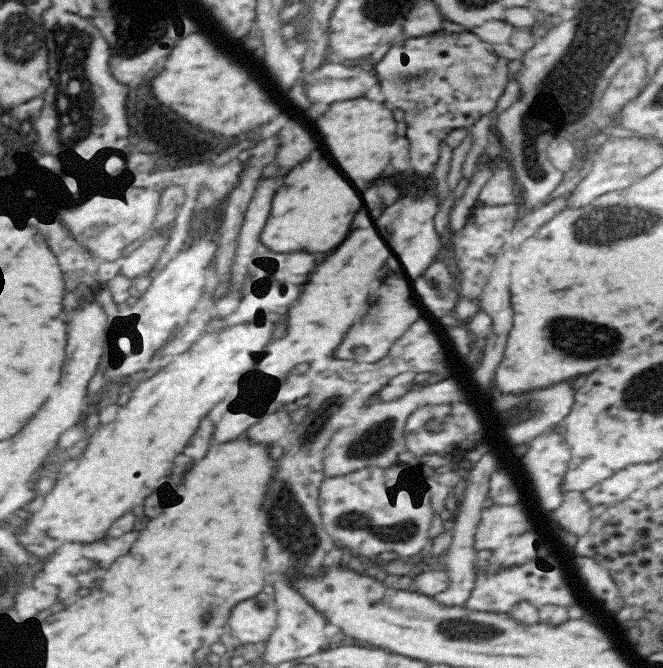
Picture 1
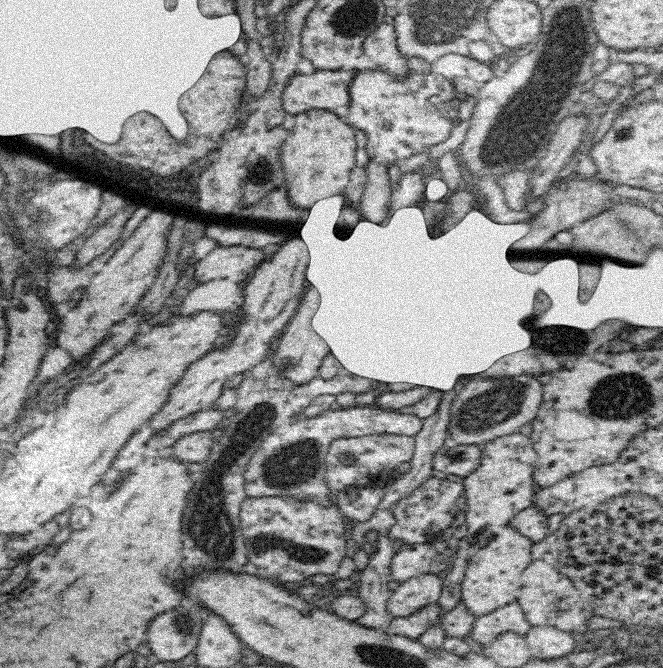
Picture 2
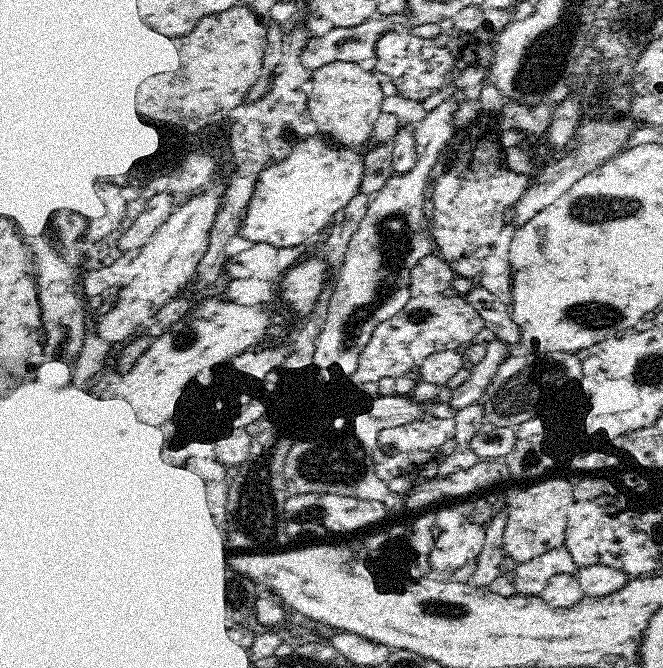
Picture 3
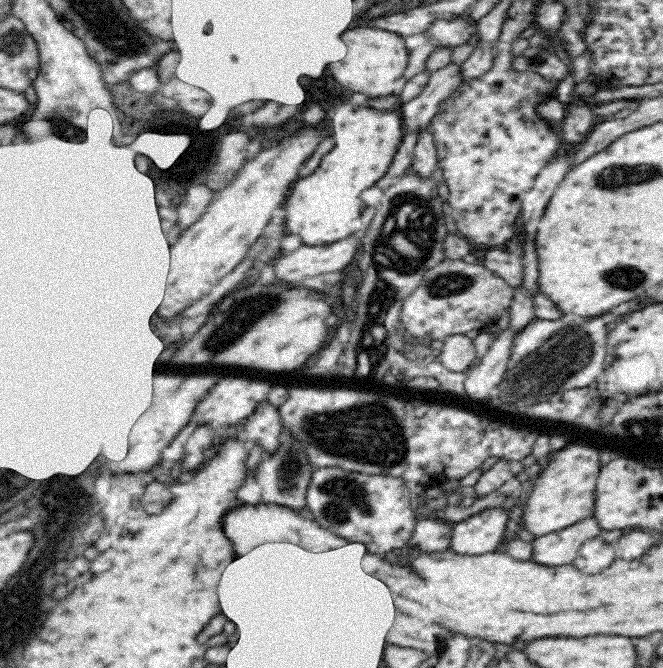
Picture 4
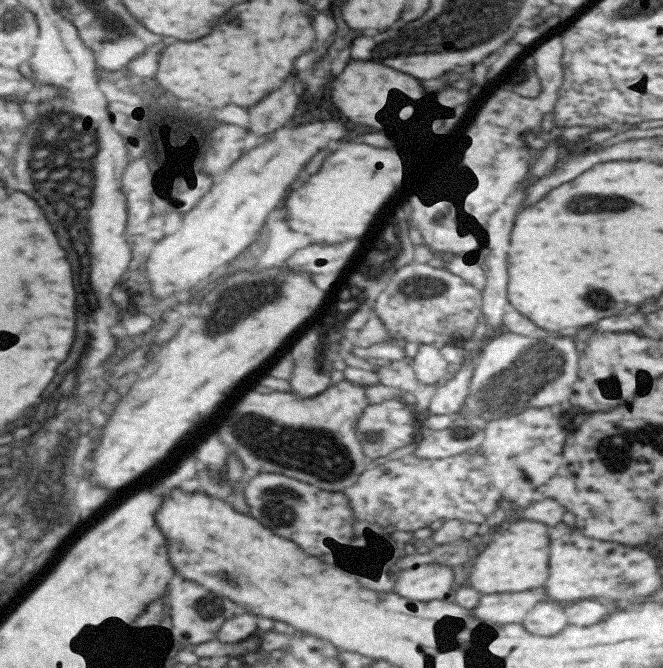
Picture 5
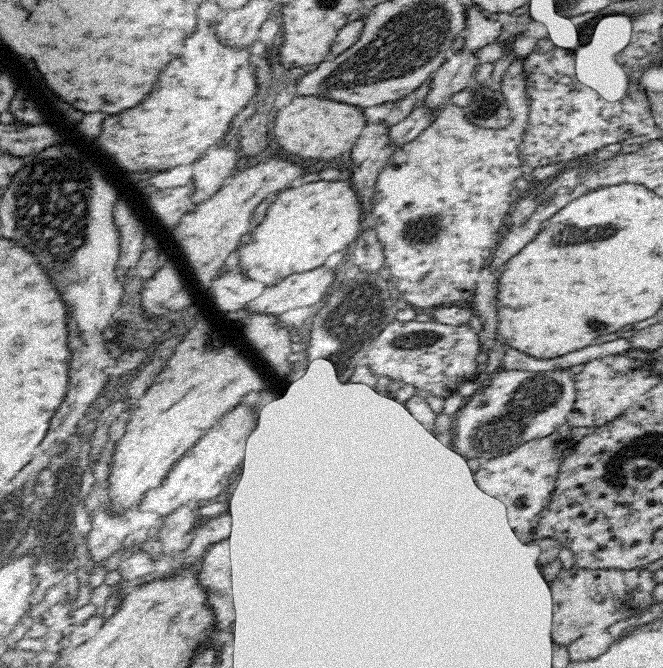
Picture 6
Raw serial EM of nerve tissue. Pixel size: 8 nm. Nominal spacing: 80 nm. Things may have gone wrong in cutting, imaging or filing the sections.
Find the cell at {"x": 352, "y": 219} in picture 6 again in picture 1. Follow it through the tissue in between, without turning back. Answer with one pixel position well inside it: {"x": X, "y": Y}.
{"x": 314, "y": 206}

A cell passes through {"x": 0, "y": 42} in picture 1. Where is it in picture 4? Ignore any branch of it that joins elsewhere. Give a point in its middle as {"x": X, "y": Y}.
{"x": 13, "y": 62}

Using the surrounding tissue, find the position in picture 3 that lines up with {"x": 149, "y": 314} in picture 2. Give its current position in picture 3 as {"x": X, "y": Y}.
{"x": 180, "y": 311}

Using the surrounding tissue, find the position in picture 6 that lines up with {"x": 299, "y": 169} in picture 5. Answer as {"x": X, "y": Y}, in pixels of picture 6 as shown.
{"x": 242, "y": 220}

